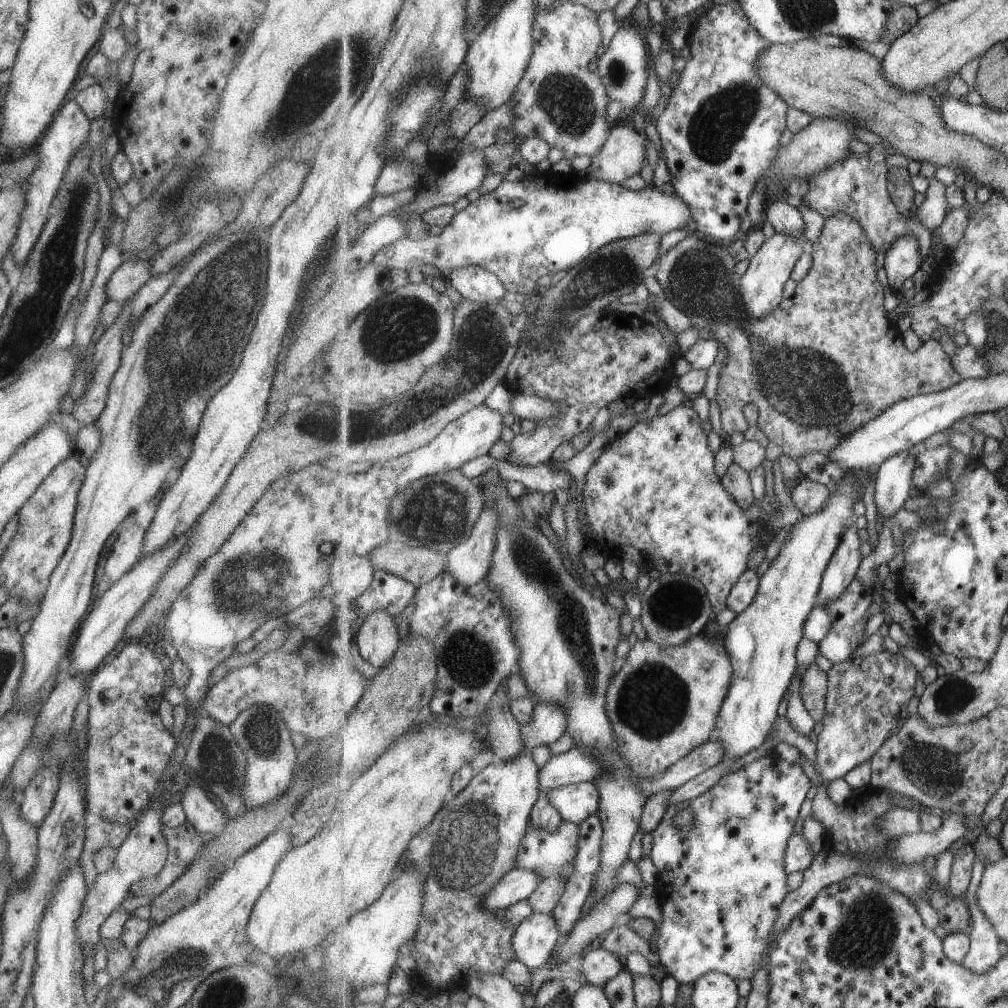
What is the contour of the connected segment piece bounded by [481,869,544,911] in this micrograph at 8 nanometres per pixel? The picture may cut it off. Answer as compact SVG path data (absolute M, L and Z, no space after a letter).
M513 869L499 880L499 884L481 902L487 911L507 909L511 904L531 898L543 879L539 872Z

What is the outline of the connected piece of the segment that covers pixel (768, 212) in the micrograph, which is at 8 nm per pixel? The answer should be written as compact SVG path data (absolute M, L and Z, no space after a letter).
M784 198L775 199L764 206L765 220L769 221L774 227L775 232L783 232L786 236L799 236L805 232L805 218L801 211L791 204L788 204Z

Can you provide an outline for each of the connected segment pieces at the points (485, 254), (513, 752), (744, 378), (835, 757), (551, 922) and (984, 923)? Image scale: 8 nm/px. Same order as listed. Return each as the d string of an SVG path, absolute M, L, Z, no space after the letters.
M549 172L548 175L525 175L516 182L501 182L494 191L481 196L475 202L471 201L465 210L458 212L453 222L440 235L429 234L419 240L400 238L381 250L372 262L387 270L408 272L410 269L430 265L444 276L455 268L481 266L500 277L509 296L514 293L526 295L539 288L539 280L543 276L571 270L605 244L643 233L663 235L685 227L695 228L695 216L691 212L691 206L674 191L665 193L652 183L643 189L628 190L619 183L583 178L577 176L576 172L565 176Z
M509 678L499 686L499 690L490 701L491 720L485 732L486 737L490 739L490 748L493 748L497 762L515 760L517 756L529 751L523 744L525 740L521 738L521 723L507 702L507 682Z
M839 212L829 218L825 219L825 226L821 232L821 238L817 238L815 242L810 245L810 249L814 256L814 264L809 271L809 274L798 282L795 293L783 299L783 302L761 320L744 319L740 311L743 307L743 294L741 294L741 284L737 275L734 273L735 264L737 260L731 256L729 252L728 243L714 242L709 238L703 237L696 231L686 236L683 240L679 241L675 246L670 248L667 253L663 254L657 264L655 264L653 273L662 287L665 296L673 302L673 304L691 318L693 326L696 328L705 329L709 331L711 338L716 338L725 349L728 351L727 366L720 370L720 379L717 385L716 401L718 403L721 414L721 425L724 435L731 435L734 432L747 432L749 422L745 418L745 406L747 404L755 404L758 408L757 426L764 432L768 440L776 445L781 446L783 451L792 459L798 460L811 454L811 452L821 452L829 455L835 448L839 446L853 432L857 432L859 428L865 426L867 422L871 422L877 416L881 416L890 406L898 403L899 401L917 396L926 395L929 393L938 393L948 388L954 387L959 384L963 378L956 372L952 357L947 354L943 348L941 340L931 338L926 343L922 343L916 351L911 352L907 350L903 344L902 332L899 331L897 326L890 320L888 313L885 312L885 293L890 288L883 286L877 280L877 252L875 246L871 244L867 232L863 230L859 222L855 222L851 216Z
M888 651L875 652L873 654L867 655L866 657L857 656L856 658L851 657L849 660L845 660L842 663L832 664L831 667L826 671L827 672L827 700L825 700L825 716L823 716L822 723L822 731L817 739L817 764L814 766L815 770L819 772L819 776L825 780L825 783L833 782L833 780L837 780L849 770L853 770L855 766L859 766L862 762L870 762L870 758L875 756L883 744L887 742L891 738L891 734L893 734L893 729L900 727L901 723L905 717L904 711L906 706L908 705L909 700L913 698L915 694L915 684L917 684L917 680L919 680L920 672L917 671L917 668L909 662L909 660L903 658L899 653L891 654Z
M535 913L516 926L513 954L531 970L546 965L555 948L563 942L566 934L561 932L555 914Z
M973 882L971 890L967 894L972 918L971 929L968 931L971 937L971 946L962 965L976 974L987 974L1002 959L1004 949L1001 940L999 940L998 932L995 932L994 924L979 906L978 888L979 884Z

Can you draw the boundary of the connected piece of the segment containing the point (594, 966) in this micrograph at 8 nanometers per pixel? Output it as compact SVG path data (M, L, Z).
M602 946L587 950L577 963L587 982L604 987L615 978L626 966L621 964L614 952L609 952Z

